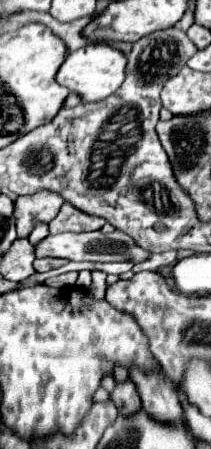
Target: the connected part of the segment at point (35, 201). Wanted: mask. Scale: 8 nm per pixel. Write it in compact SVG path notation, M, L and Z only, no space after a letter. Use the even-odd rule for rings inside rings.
M34 194L16 198L16 228L18 238L28 238L30 232L38 222L48 224L52 218L56 218L62 198L58 194Z

